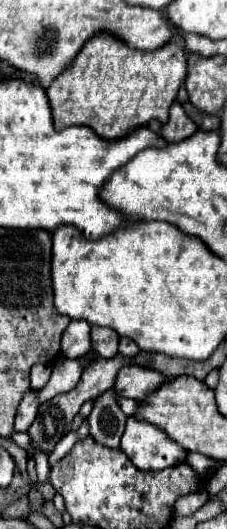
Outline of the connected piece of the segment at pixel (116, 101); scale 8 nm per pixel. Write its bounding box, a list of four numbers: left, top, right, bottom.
[47,32,187,140]

